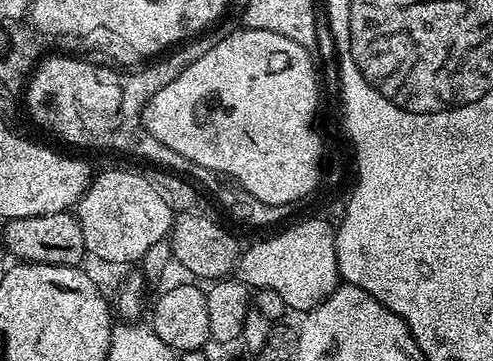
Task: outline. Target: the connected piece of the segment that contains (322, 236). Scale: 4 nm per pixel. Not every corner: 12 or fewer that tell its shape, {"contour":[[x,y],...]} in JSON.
{"contour":[[283,226],[238,257],[237,278],[297,313],[340,282],[335,228]]}

